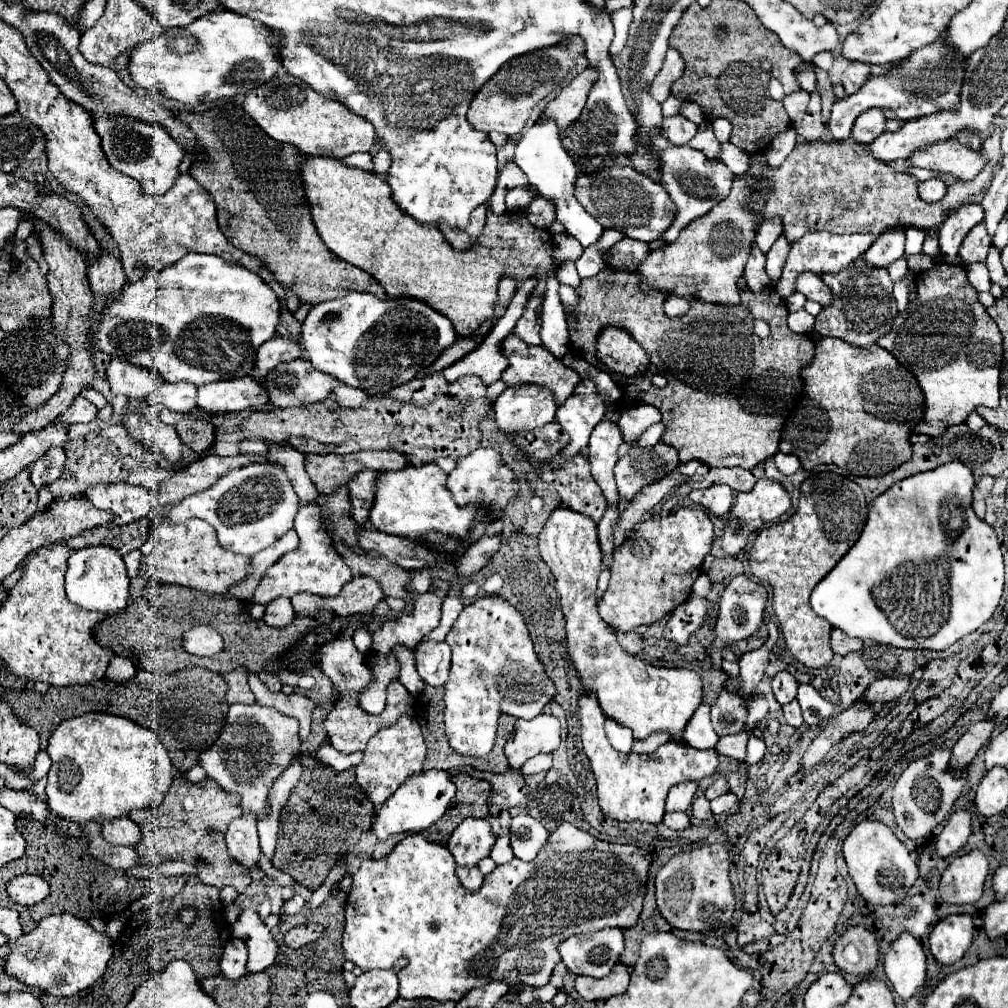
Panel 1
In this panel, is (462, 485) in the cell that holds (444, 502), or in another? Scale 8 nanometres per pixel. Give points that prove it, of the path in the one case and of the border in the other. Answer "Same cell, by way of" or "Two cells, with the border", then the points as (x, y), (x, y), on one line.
Two cells, with the border (447, 474), (448, 489), (452, 492), (452, 495), (454, 495), (455, 502), (459, 506), (469, 506), (470, 503), (477, 502), (481, 502), (482, 505)

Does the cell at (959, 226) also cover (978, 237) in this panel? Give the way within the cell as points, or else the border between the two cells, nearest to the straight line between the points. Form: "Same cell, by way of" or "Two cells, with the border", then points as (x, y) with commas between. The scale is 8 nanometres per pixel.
Two cells, with the border (959, 258), (959, 250), (962, 241), (964, 240), (964, 237), (966, 237), (966, 235), (970, 232), (970, 229), (974, 227), (974, 225), (983, 222)

